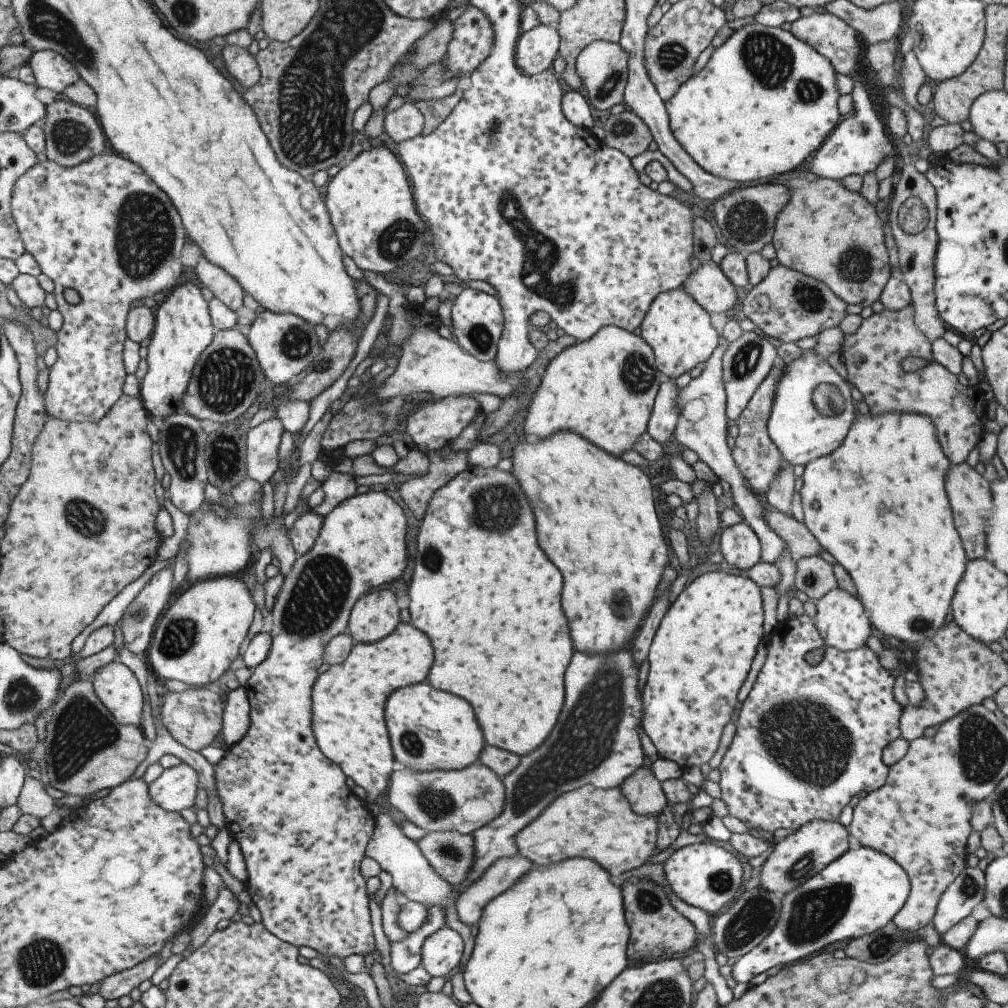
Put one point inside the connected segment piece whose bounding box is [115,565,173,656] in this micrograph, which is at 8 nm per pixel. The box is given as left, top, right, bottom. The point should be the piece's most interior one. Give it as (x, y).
(137, 621)

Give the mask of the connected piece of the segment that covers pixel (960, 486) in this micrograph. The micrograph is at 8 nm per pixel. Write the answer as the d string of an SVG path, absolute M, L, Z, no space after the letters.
M965 462L951 466L951 470L947 472L947 480L945 480L945 492L951 504L951 512L953 512L953 524L955 530L961 538L961 544L965 548L965 556L967 560L971 558L981 558L985 554L985 534L983 534L983 520L981 520L981 506L985 506L983 502L989 500L989 486L987 482L975 472L973 468L965 465Z

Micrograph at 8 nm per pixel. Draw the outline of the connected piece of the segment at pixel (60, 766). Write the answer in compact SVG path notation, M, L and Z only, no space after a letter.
M90 679L68 685L50 706L44 723L47 784L68 795L93 794L120 785L148 749L140 726L119 724L95 696Z

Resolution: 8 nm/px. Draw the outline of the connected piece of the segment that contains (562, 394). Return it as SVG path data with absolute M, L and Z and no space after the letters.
M613 325L602 326L587 340L569 345L558 352L544 366L539 384L529 396L522 430L528 439L540 439L561 429L573 431L601 450L616 457L621 456L625 450L632 448L637 437L646 430L662 376L655 368L651 347L639 335Z

